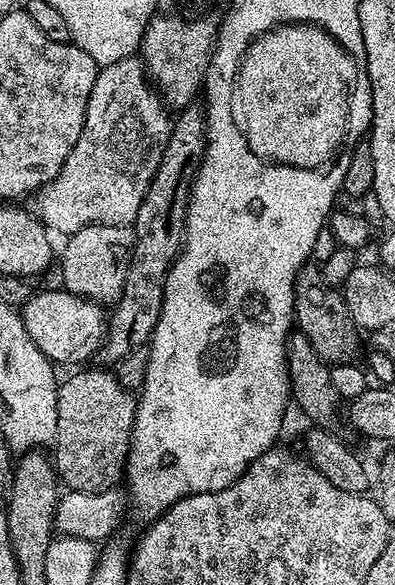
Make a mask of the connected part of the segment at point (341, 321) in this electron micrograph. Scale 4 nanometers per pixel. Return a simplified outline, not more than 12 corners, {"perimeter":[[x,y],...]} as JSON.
{"perimeter":[[309,261],[294,323],[325,363],[351,363],[358,328],[343,294]]}

